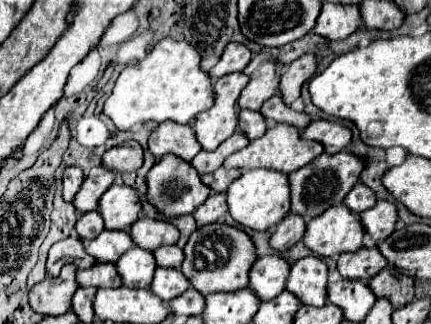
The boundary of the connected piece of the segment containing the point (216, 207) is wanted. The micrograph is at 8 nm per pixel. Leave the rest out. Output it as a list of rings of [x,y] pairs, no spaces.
[[[223,192],[223,194],[211,194],[211,196],[193,212],[193,218],[195,218],[197,228],[199,228],[199,226],[213,224],[213,222],[221,220],[221,216],[223,216],[225,212],[227,212],[225,192]]]

